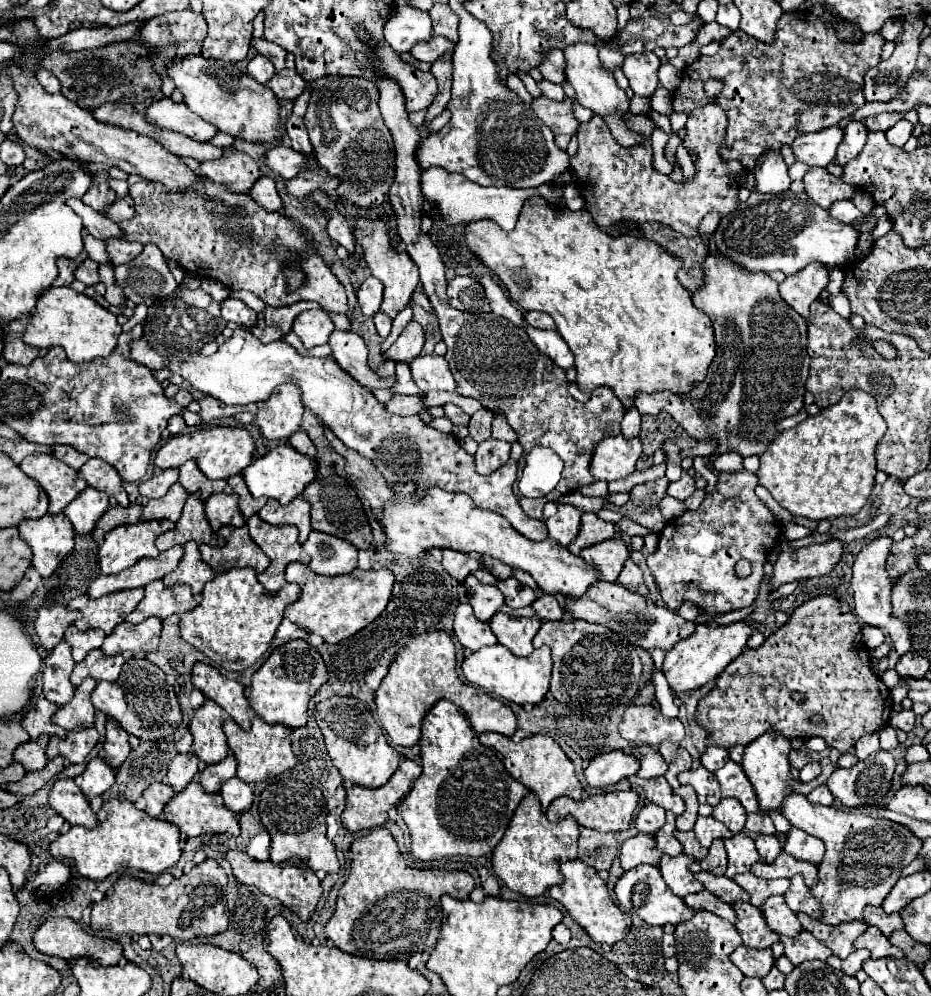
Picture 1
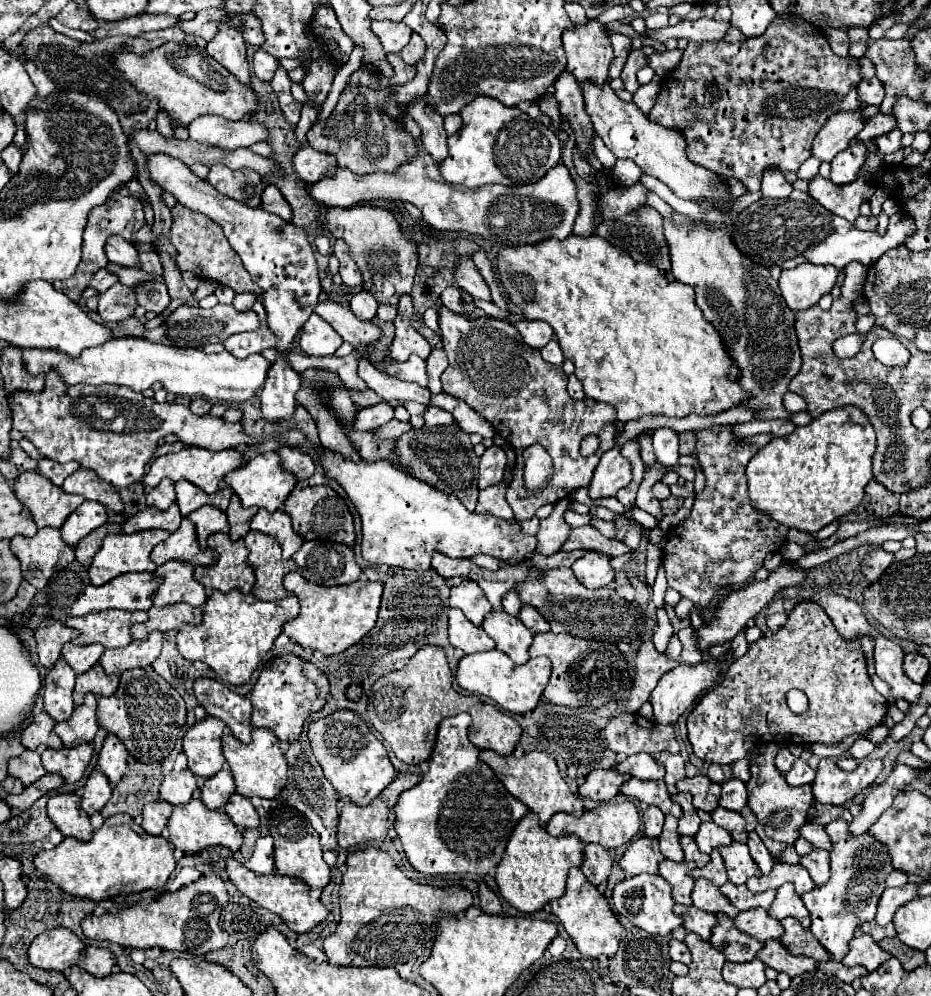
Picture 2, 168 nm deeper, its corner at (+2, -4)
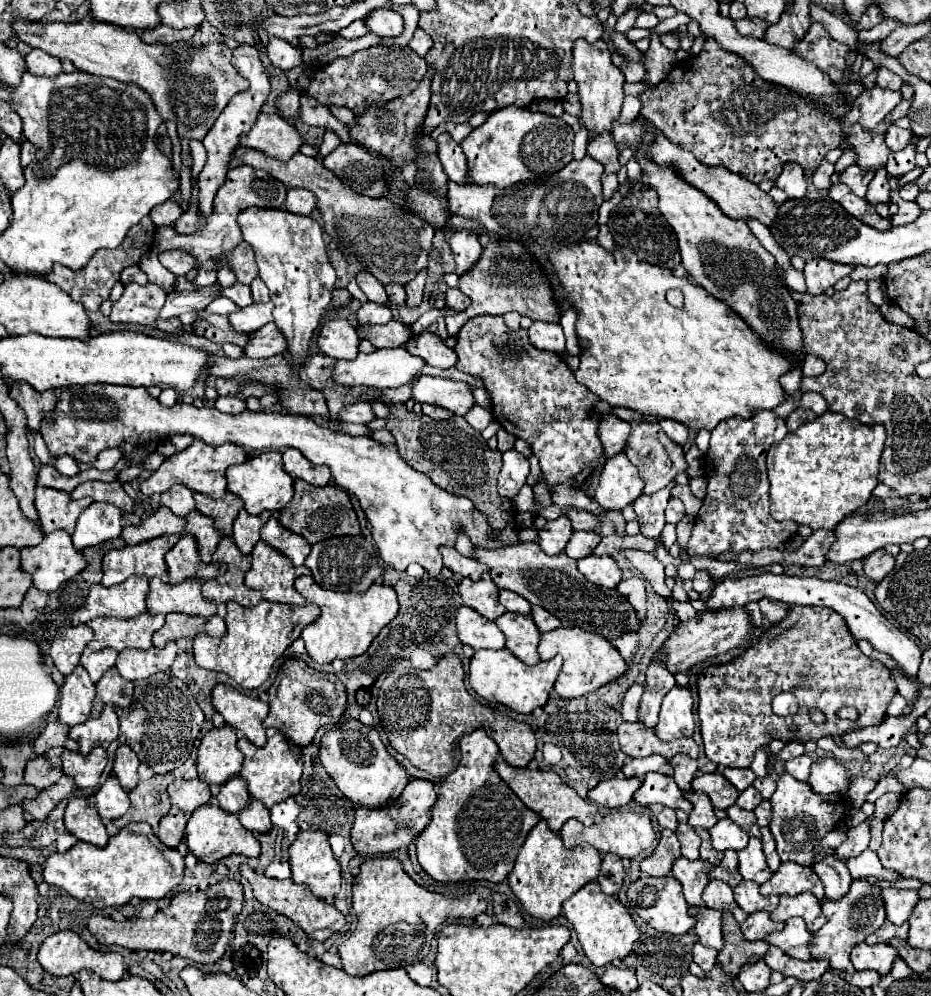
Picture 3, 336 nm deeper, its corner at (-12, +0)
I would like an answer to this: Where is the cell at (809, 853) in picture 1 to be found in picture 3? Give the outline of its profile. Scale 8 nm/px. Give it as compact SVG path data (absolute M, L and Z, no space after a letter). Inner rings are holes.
M835 852L827 854L823 860L819 860L813 866L813 870L821 878L827 898L841 898L843 894L847 894L853 878L851 878L845 862L843 860L839 862L839 856L835 856Z

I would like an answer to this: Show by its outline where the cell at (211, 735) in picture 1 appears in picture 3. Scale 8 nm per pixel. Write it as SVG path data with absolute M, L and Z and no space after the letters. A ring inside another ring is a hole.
M229 724L209 730L197 748L199 778L207 784L223 784L239 774L243 754L235 746L235 728Z

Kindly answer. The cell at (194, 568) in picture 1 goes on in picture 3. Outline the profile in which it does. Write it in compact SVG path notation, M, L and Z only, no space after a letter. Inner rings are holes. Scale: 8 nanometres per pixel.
M153 578L151 592L147 596L147 612L151 614L183 612L209 618L217 614L217 604L203 598L199 578L187 578L179 584L161 582L159 578Z

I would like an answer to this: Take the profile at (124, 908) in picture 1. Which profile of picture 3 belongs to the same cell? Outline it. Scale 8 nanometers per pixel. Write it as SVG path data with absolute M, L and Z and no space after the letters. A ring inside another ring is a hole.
M235 880L221 882L211 886L209 890L201 890L197 894L179 892L171 898L165 910L159 910L151 920L123 920L117 922L105 916L91 916L87 928L97 938L99 944L119 944L129 950L155 950L155 952L171 952L185 958L191 958L201 964L217 962L227 950L237 914L243 906L241 884Z

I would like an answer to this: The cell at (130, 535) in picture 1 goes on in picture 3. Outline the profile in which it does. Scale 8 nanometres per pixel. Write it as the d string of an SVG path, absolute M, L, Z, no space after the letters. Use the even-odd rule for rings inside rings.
M167 534L161 538L153 538L143 544L123 546L109 550L103 558L103 586L115 586L127 580L133 574L139 576L159 576L163 582L169 580L169 572L165 566L165 552L171 550L181 534Z

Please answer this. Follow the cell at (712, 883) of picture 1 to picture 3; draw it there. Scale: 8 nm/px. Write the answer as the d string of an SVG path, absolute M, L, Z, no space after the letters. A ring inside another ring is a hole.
M711 880L703 892L703 900L705 900L705 906L709 908L715 908L715 910L731 910L735 920L741 924L747 914L737 906L737 902L733 900L733 890L727 882L723 880Z

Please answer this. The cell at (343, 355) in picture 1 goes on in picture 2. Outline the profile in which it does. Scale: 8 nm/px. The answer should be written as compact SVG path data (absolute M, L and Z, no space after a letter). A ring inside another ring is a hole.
M367 358L359 360L359 376L385 402L391 402L391 400L399 400L399 402L415 400L415 402L425 404L425 406L429 406L429 402L431 402L431 392L427 388L421 388L421 386L413 384L413 382L403 382L403 380L391 378L387 374L379 372Z

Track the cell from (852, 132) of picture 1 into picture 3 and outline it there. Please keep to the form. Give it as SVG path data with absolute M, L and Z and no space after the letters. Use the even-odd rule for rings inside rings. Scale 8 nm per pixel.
M851 164L845 172L841 172L841 182L847 184L853 194L865 196L867 186L869 186L873 174L875 174L873 170L865 170L865 168L861 168L859 164Z

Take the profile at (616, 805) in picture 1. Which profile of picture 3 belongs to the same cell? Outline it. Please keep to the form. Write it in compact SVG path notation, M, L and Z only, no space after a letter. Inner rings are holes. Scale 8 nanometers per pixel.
M613 810L601 822L595 822L591 826L585 826L577 818L567 820L565 826L561 828L561 838L563 838L563 844L567 848L573 848L573 846L579 846L579 844L587 842L587 844L593 844L599 852L613 852L613 854L619 854L621 858L635 858L637 854L641 854L643 850L647 850L653 844L655 830L653 830L651 818L647 814Z

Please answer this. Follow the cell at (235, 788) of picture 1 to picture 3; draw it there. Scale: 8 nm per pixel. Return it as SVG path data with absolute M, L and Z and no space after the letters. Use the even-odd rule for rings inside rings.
M251 798L249 804L239 812L239 822L255 834L269 832L273 828L273 824L269 820L269 810L263 806L263 802L259 802L255 798Z

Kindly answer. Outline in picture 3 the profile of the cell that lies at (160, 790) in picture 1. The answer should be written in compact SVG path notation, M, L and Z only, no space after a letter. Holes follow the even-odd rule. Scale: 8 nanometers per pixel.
M171 806L171 810L161 818L159 822L159 840L165 844L165 846L171 846L171 848L177 848L179 842L183 840L183 830L185 830L185 824L187 824L187 816L183 810L179 810L177 806Z

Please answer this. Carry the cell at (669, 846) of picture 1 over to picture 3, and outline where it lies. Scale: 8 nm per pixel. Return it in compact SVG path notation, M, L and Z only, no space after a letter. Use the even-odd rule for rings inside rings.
M683 810L677 812L677 820L679 826L675 830L679 842L681 842L681 856L687 860L697 860L699 858L699 846L701 846L701 838L695 834L695 830L687 824L687 814Z

